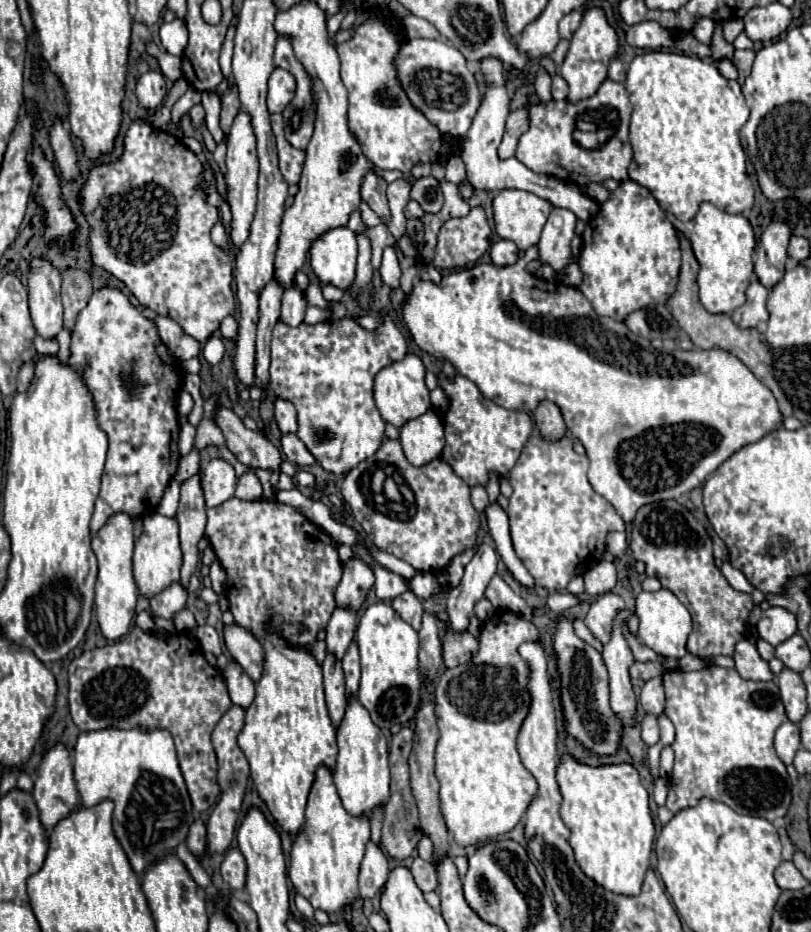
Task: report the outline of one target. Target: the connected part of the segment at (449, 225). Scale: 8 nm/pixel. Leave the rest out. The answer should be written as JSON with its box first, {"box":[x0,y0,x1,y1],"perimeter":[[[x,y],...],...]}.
{"box":[430,206,492,270],"perimeter":[[[480,206],[470,208],[468,216],[462,218],[450,218],[446,220],[436,236],[436,248],[434,248],[434,258],[430,264],[440,270],[456,270],[464,266],[472,266],[476,260],[480,260],[486,250],[490,248],[490,238],[492,238],[492,228],[488,224],[486,212]]]}

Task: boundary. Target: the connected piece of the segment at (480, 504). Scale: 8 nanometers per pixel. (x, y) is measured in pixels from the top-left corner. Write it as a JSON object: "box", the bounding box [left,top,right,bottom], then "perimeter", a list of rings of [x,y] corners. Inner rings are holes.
{"box":[472,486,488,512],"perimeter":[[[474,486],[472,488],[472,506],[478,510],[478,512],[484,512],[484,508],[488,506],[488,494],[482,486]]]}

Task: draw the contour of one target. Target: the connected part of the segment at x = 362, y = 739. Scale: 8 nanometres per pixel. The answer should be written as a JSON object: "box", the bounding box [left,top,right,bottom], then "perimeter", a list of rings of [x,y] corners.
{"box":[334,696,390,816],"perimeter":[[[358,696],[348,698],[346,714],[336,730],[338,758],[334,766],[334,784],[344,802],[344,808],[354,814],[372,816],[372,808],[386,804],[390,796],[390,770],[388,770],[388,744],[382,730],[372,722],[370,712],[358,702]]]}

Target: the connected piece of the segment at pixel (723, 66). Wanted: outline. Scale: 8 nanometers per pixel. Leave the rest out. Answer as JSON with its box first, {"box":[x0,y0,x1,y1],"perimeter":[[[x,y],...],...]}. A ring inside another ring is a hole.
{"box":[718,60,738,80],"perimeter":[[[720,60],[718,64],[718,70],[720,70],[720,74],[724,76],[724,78],[730,78],[730,80],[736,80],[738,78],[738,68],[732,64],[732,60]]]}

